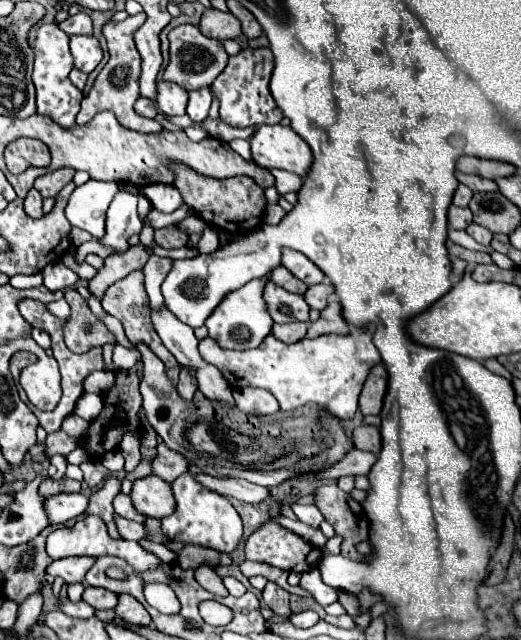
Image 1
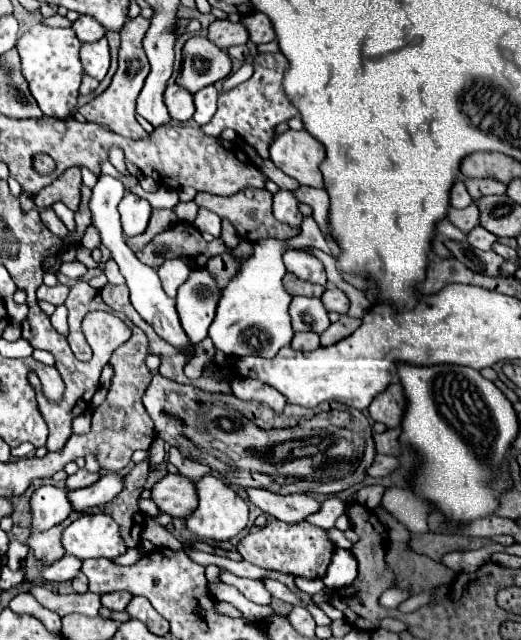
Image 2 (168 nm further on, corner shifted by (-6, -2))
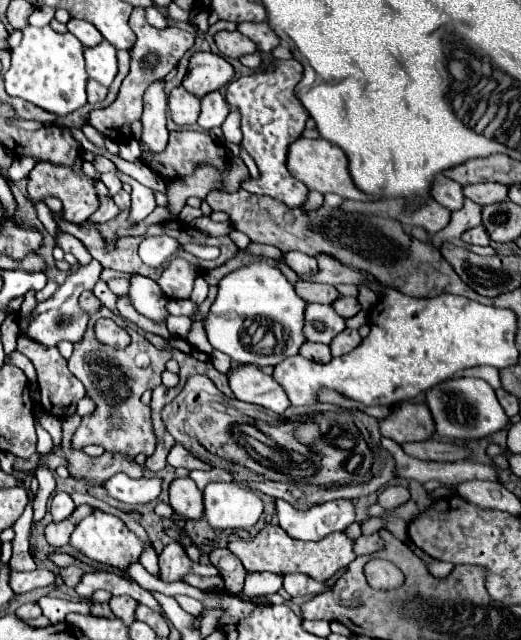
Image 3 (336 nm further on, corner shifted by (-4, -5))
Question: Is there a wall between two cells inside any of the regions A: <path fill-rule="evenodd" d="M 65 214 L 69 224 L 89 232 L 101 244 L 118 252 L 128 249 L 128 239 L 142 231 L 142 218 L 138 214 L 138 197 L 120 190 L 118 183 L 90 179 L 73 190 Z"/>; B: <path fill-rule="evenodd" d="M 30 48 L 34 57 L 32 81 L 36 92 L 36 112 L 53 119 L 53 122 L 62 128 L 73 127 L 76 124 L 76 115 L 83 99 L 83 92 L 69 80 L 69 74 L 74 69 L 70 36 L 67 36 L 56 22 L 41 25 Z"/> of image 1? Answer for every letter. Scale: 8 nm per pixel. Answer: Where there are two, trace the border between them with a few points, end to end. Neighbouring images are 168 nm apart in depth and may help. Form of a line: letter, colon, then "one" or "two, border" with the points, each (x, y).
A: two, border (120, 190), (110, 200), (105, 214), (105, 232), (100, 240)
B: one

